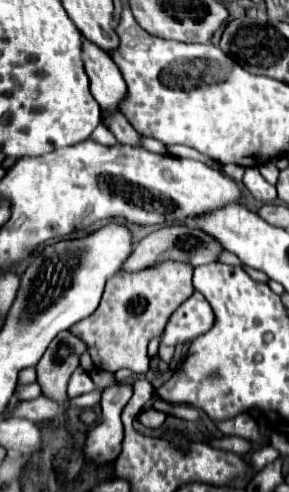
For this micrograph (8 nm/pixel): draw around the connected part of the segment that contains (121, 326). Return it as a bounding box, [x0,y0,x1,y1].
[70,262,192,374]

